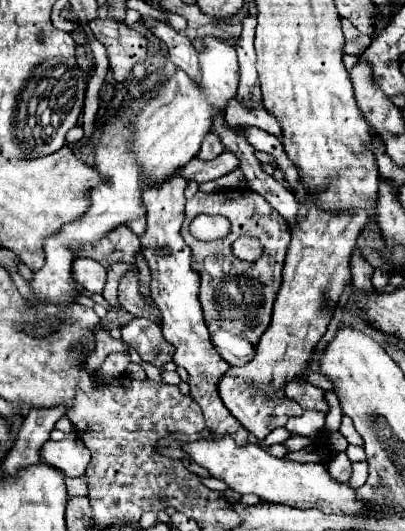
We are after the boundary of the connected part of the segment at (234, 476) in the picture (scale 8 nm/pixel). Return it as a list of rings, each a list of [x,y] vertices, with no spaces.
[[[201,431],[197,441],[181,443],[181,449],[201,467],[205,467],[213,477],[227,483],[229,489],[237,493],[255,493],[267,503],[281,503],[297,509],[321,509],[325,513],[349,513],[363,515],[367,511],[365,503],[359,503],[355,491],[349,483],[337,483],[329,477],[323,463],[295,463],[269,455],[257,443],[237,445],[231,435],[213,435],[213,431]]]

